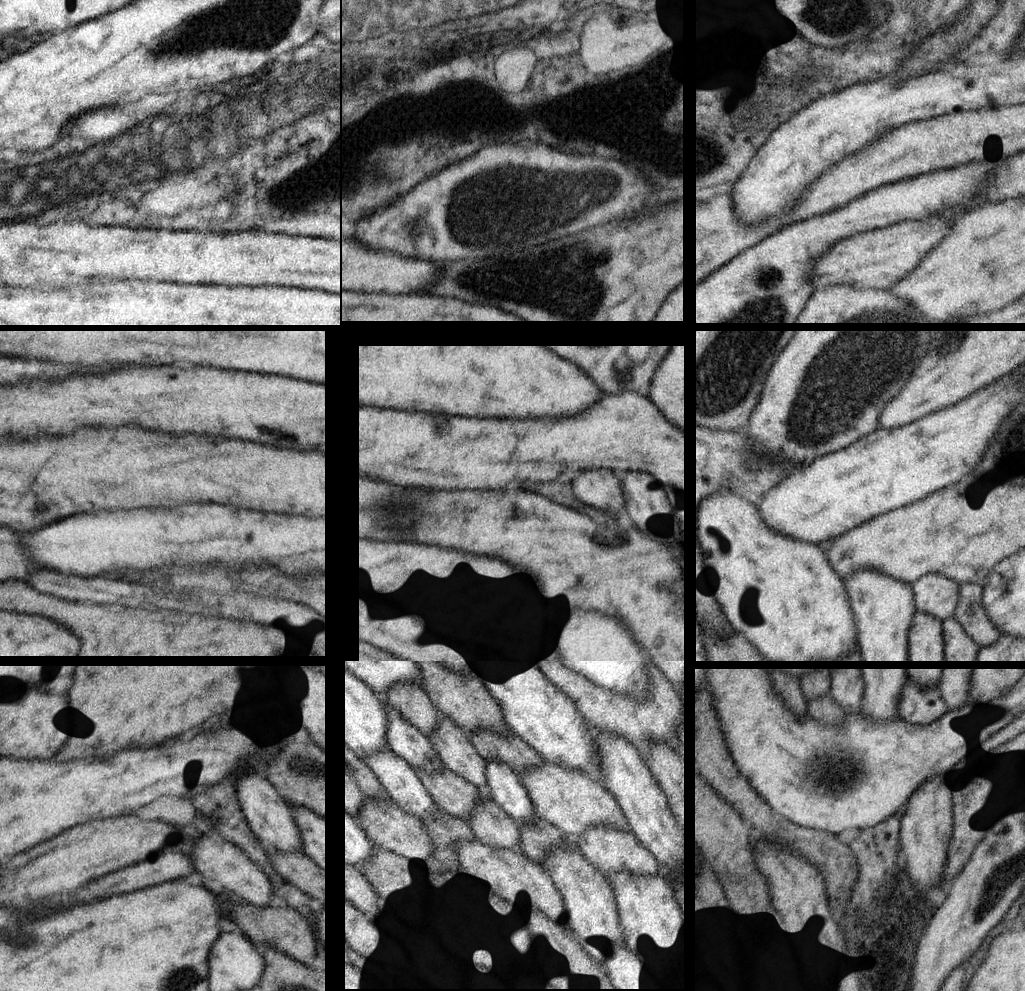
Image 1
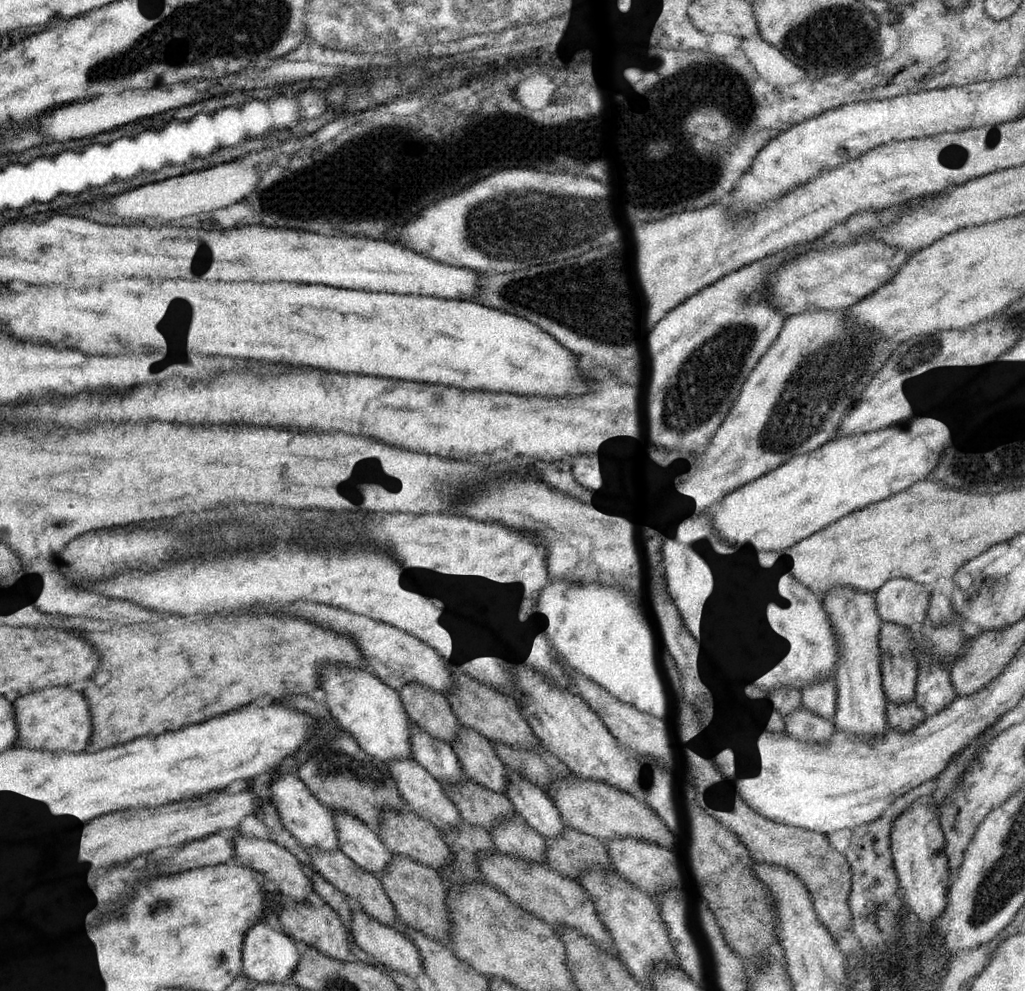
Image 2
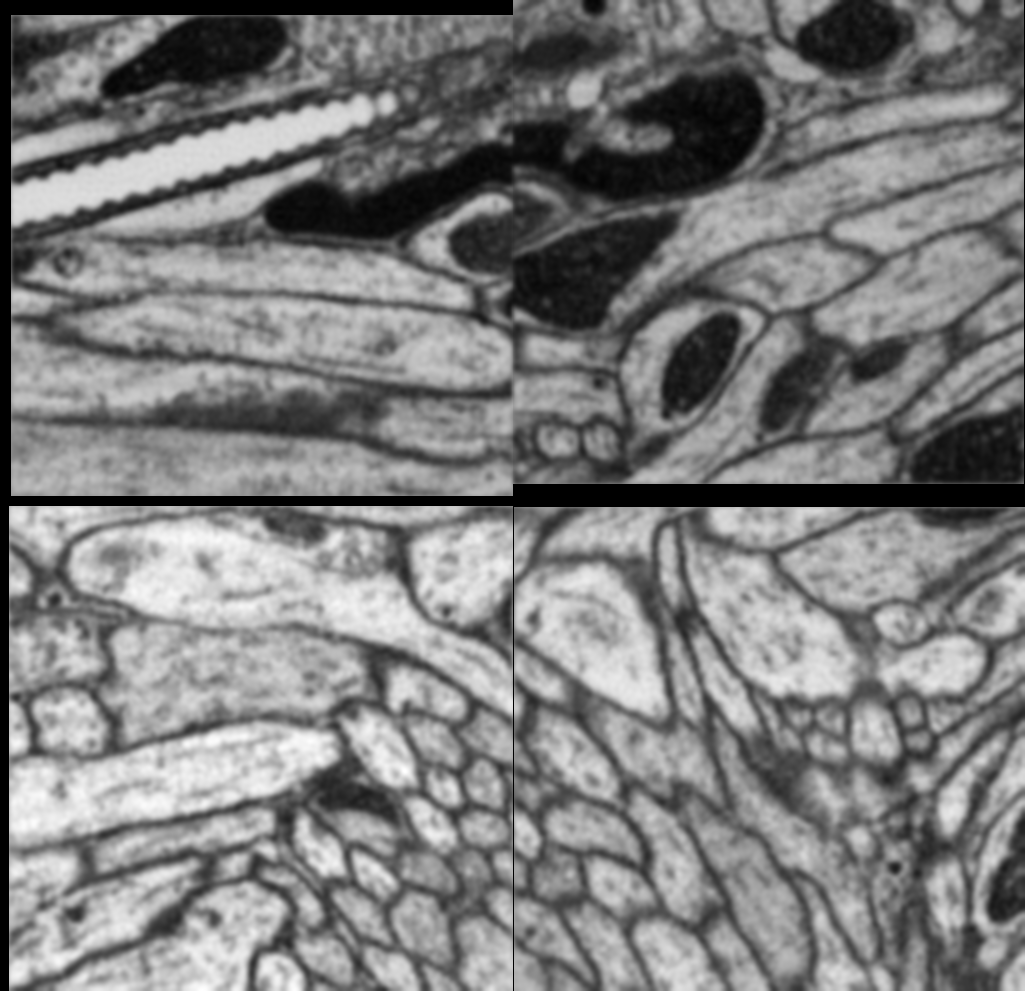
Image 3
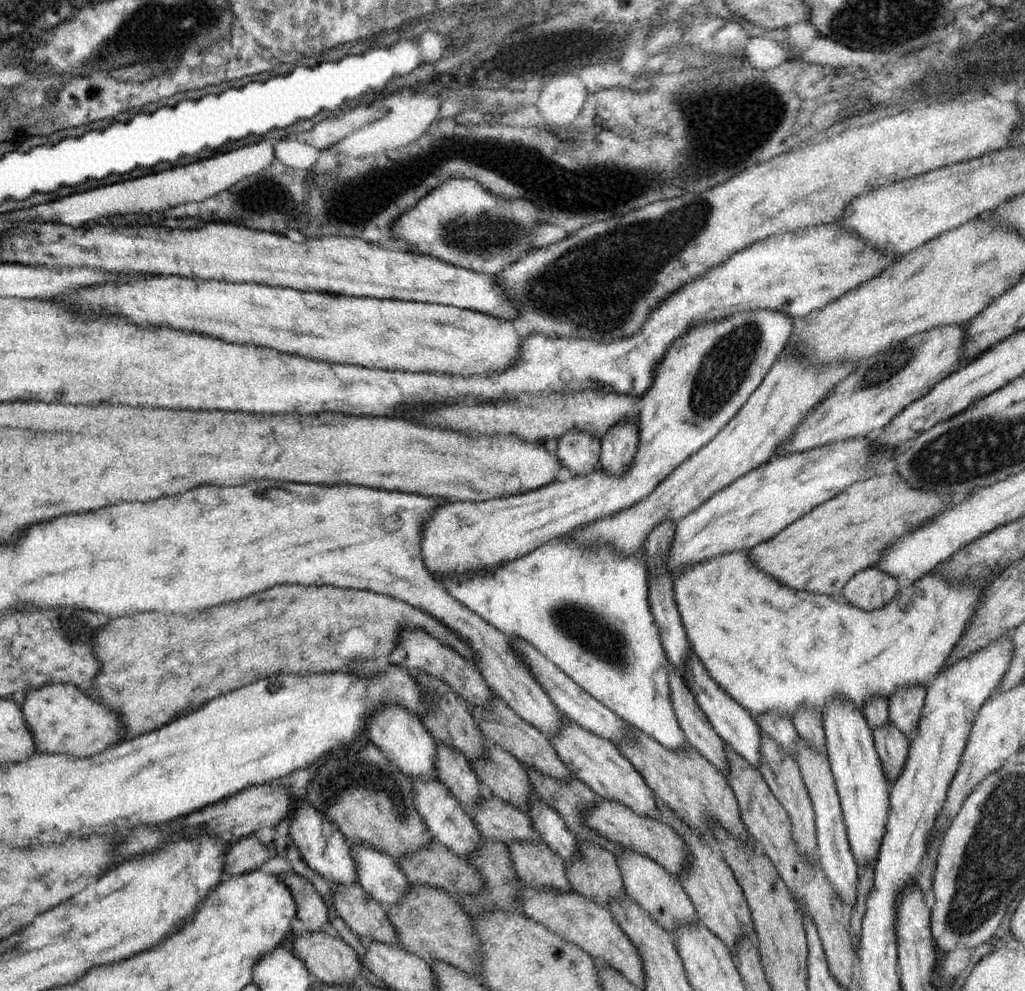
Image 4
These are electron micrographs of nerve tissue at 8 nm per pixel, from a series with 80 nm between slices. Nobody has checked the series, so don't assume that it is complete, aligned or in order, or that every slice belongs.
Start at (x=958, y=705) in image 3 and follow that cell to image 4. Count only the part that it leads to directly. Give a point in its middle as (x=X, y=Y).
(x=905, y=708)

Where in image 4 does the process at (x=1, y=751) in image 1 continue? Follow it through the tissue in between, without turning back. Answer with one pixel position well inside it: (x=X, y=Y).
(x=63, y=720)

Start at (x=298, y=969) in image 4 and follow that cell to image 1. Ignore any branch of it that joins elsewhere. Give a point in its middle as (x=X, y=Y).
(x=236, y=965)

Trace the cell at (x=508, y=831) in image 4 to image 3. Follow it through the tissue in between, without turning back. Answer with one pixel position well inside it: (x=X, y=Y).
(x=486, y=831)

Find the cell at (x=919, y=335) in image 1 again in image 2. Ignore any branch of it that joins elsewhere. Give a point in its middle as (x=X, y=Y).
(x=793, y=402)

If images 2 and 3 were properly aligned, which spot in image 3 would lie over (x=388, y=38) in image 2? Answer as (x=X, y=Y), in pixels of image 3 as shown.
(x=381, y=63)

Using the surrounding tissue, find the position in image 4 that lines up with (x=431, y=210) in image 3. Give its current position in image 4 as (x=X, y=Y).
(x=397, y=199)

